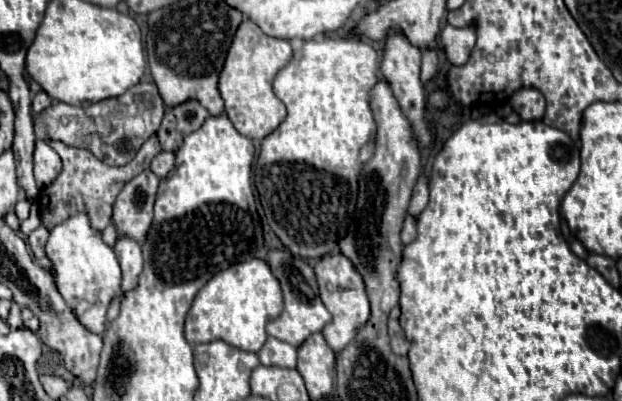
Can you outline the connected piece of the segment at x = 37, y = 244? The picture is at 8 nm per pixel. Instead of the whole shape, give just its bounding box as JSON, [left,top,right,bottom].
[29,226,53,276]

